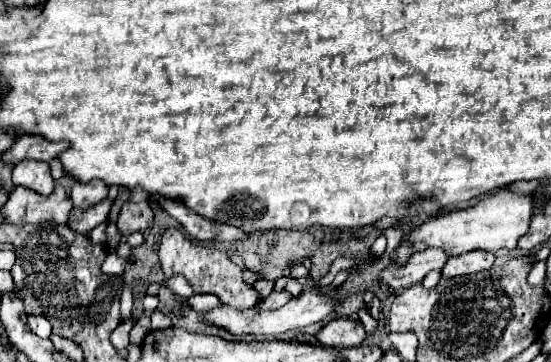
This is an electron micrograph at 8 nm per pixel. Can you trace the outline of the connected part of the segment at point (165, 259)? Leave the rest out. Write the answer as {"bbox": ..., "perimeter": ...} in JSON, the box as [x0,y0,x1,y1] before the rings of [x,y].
{"bbox":[158,228,258,310],"perimeter":[[[168,228],[162,234],[158,256],[160,256],[160,266],[162,266],[164,276],[166,278],[172,278],[172,276],[178,276],[178,274],[184,276],[188,280],[188,284],[194,288],[196,294],[202,294],[202,292],[216,294],[226,306],[234,306],[236,310],[252,308],[258,302],[258,294],[254,292],[252,286],[244,284],[242,270],[228,258],[226,252],[200,246],[176,228]]]}

